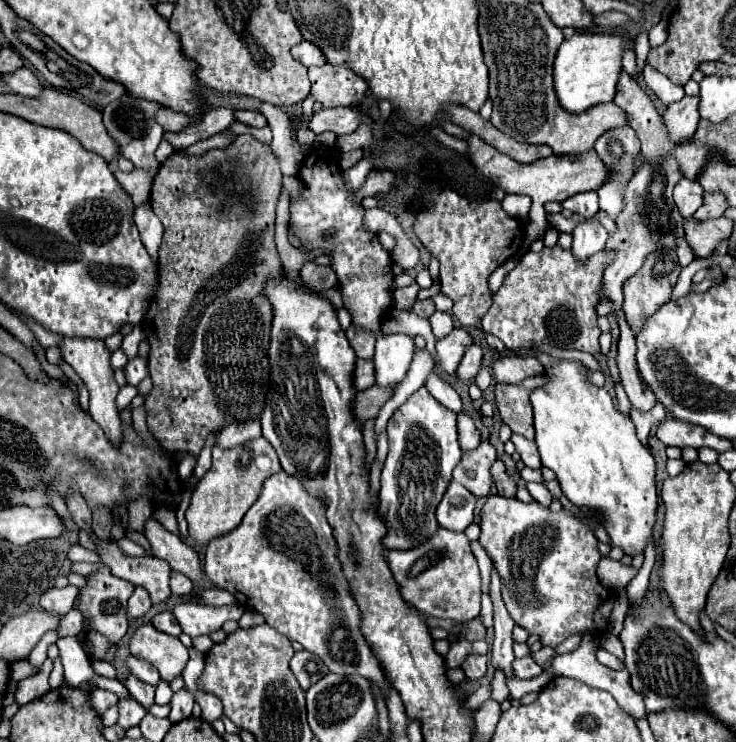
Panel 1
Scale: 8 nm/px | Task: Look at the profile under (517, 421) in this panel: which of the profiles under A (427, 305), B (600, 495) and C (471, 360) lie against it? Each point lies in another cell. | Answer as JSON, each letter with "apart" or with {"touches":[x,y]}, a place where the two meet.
{"A":"apart","B":{"touches":[531,405]},"C":"apart"}

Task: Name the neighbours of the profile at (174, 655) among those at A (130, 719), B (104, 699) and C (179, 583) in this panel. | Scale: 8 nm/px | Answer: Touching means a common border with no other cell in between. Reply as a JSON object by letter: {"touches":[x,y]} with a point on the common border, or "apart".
{"A":"apart","B":"apart","C":"apart"}

